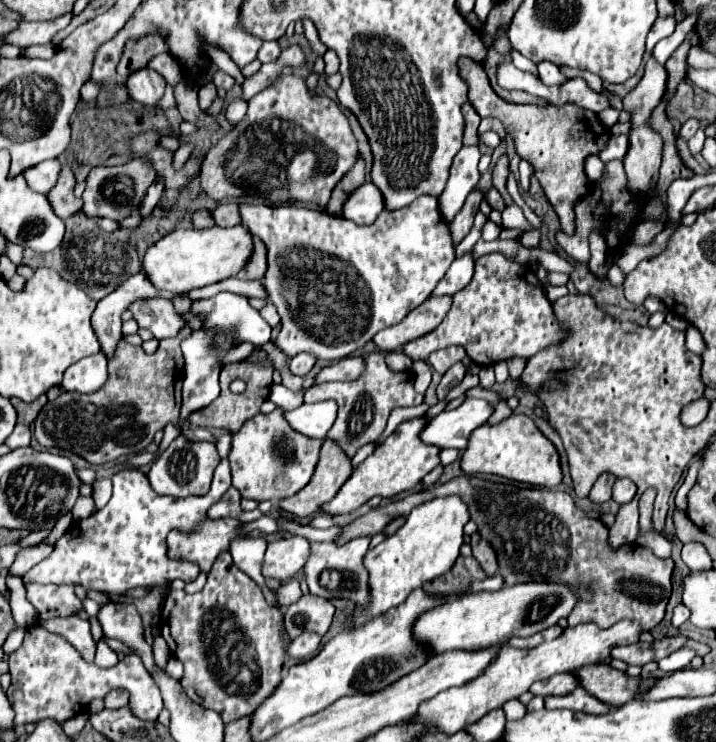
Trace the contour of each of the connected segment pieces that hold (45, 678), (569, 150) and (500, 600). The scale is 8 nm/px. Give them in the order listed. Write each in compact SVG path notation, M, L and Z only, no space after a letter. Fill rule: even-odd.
M34 624L26 630L22 646L8 656L8 662L12 684L6 694L16 712L16 724L20 726L44 718L56 718L58 722L66 722L76 714L84 712L92 700L104 698L110 690L116 688L124 688L130 692L130 706L142 720L156 721L160 710L164 708L160 688L144 668L140 656L128 654L116 666L102 670L94 664L84 662L80 652L76 652L70 642L66 642L64 637L58 634L46 632L40 624Z
M470 58L458 60L458 72L462 80L468 84L468 100L474 106L474 110L482 118L500 118L506 126L506 132L510 132L516 140L516 152L530 160L536 178L540 180L550 204L554 206L562 230L572 232L574 230L574 204L576 198L580 198L588 190L588 178L584 174L584 158L590 154L598 154L602 150L604 142L610 136L610 130L600 122L598 114L590 110L580 110L578 106L532 106L532 104L510 104L502 100L490 86L488 76L482 68L482 64L476 64Z
M530 582L504 586L496 592L472 592L424 612L412 626L412 636L418 644L426 646L430 654L442 654L450 650L486 650L488 646L502 646L510 638L526 638L536 632L554 626L560 618L566 618L576 604L576 592L564 584L554 582Z

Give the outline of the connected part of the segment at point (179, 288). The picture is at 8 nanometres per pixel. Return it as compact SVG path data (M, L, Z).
M244 224L230 228L212 226L202 230L176 228L174 232L166 234L148 248L142 270L148 274L150 282L158 290L168 290L172 294L186 294L190 290L204 288L224 278L236 276L250 262L252 254L254 254L252 232Z

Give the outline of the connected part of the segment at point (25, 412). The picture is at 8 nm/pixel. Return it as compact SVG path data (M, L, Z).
M42 394L42 396L38 396L34 402L24 402L24 400L20 400L20 398L12 398L12 402L14 402L14 406L16 406L16 410L18 410L18 422L22 422L22 424L32 424L34 420L36 420L36 416L38 416L38 412L42 410L42 406L46 404L46 396Z

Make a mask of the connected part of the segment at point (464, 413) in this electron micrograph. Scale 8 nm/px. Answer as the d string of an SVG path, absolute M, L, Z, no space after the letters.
M466 398L458 408L450 412L440 412L434 416L420 432L420 440L438 448L458 448L468 446L470 434L482 426L492 414L492 406L486 400Z

